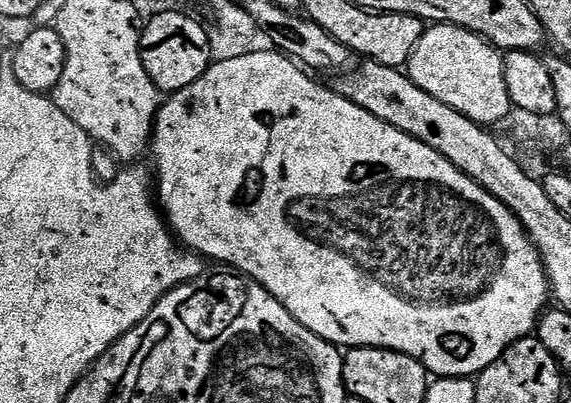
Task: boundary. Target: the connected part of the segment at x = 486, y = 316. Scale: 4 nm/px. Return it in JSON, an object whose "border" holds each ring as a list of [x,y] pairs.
{"border":[[[274,49],[269,52],[250,53],[249,56],[238,57],[229,61],[212,62],[211,68],[197,81],[193,81],[193,85],[174,92],[162,104],[161,108],[159,108],[159,114],[154,121],[149,155],[155,158],[155,171],[153,170],[153,175],[157,180],[157,203],[165,212],[165,218],[172,232],[174,232],[178,242],[186,250],[198,253],[207,261],[216,259],[219,262],[216,264],[226,265],[228,268],[246,275],[249,279],[256,279],[268,293],[273,297],[277,297],[277,301],[281,301],[281,305],[285,305],[285,309],[289,309],[289,313],[298,323],[305,325],[305,329],[309,329],[314,335],[321,337],[325,341],[336,344],[343,349],[353,347],[384,347],[387,351],[396,351],[402,355],[413,357],[432,376],[441,379],[478,376],[480,371],[485,370],[489,365],[493,365],[493,361],[497,361],[497,357],[501,357],[501,353],[505,353],[505,349],[509,349],[517,341],[528,338],[538,328],[540,318],[548,306],[547,295],[549,299],[547,270],[543,268],[542,256],[539,255],[538,249],[535,248],[535,244],[532,243],[526,229],[523,228],[523,222],[501,200],[493,197],[493,193],[489,193],[481,185],[477,185],[477,181],[473,181],[465,173],[461,173],[461,169],[457,169],[445,157],[441,157],[441,153],[429,149],[429,145],[425,145],[421,141],[409,137],[401,129],[397,129],[393,125],[373,117],[373,113],[361,109],[361,105],[341,97],[330,86],[322,87],[318,81],[320,82],[318,78],[308,74],[294,59]]]}

